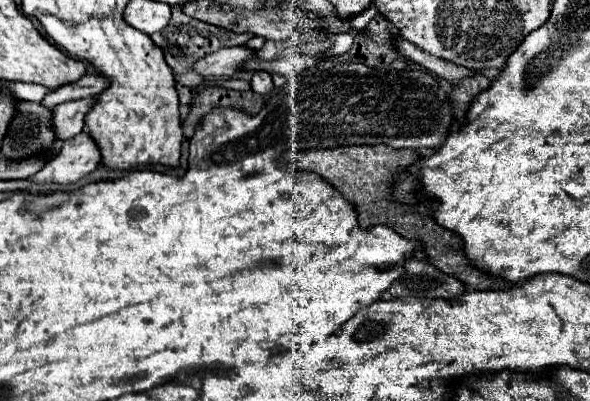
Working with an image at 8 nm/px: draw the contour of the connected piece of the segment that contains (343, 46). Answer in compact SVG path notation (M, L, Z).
M338 34L334 41L334 46L324 54L328 56L340 56L347 52L354 42L354 34Z

